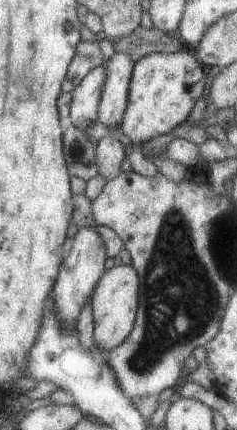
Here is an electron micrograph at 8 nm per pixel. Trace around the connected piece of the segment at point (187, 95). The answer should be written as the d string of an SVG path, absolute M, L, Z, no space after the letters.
M187 48L181 53L148 55L138 61L135 67L131 83L131 103L129 103L121 129L133 141L134 145L147 143L161 135L169 134L187 121L189 113L195 107L195 101L199 97L203 97L203 91L205 91L205 71L203 71L201 63L191 53L187 53Z

